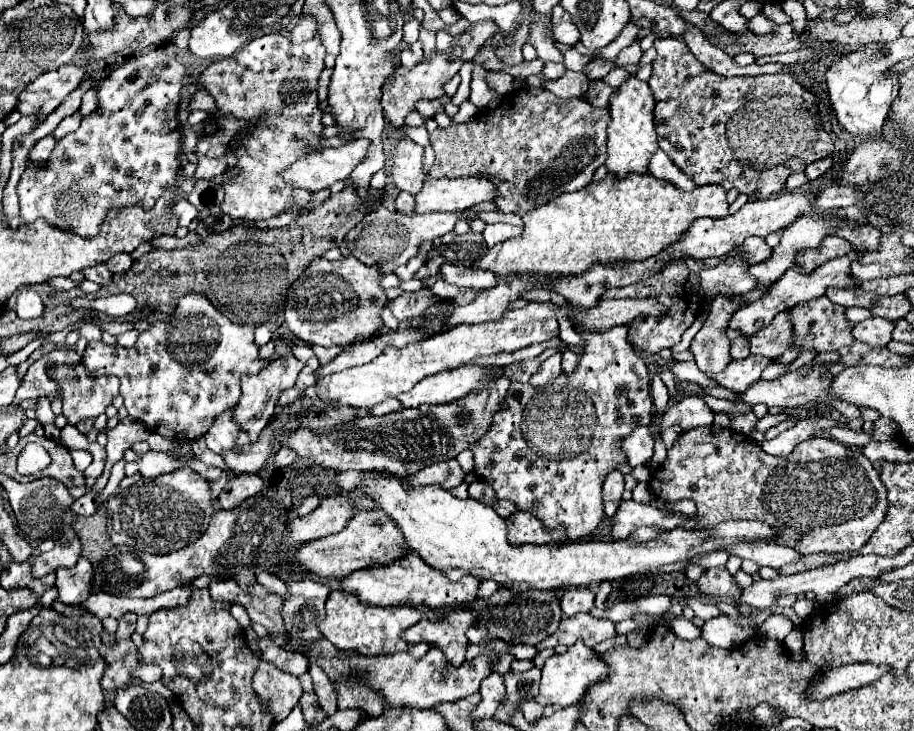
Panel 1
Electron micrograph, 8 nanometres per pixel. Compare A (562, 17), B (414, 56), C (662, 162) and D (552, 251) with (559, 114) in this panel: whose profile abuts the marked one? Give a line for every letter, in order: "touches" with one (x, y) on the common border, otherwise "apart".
A: apart
B: apart
C: apart
D: touches (557, 196)

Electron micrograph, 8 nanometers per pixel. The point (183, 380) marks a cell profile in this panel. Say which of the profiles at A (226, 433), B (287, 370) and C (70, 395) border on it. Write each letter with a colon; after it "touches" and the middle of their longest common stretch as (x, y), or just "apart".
A: touches (215, 419)
B: touches (252, 374)
C: touches (102, 375)

